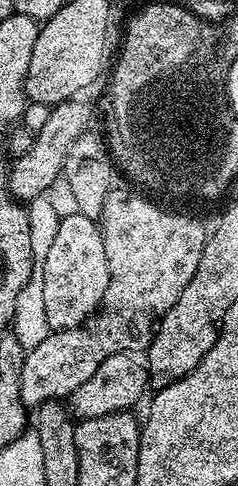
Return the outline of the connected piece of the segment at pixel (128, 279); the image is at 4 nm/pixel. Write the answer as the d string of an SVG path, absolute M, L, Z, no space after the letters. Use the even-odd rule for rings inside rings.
M113 186L110 189L99 219L109 267L109 285L101 299L101 307L80 328L50 331L49 336L39 342L39 346L24 353L19 390L21 401L26 406L36 406L48 400L64 401L72 397L73 392L79 390L79 386L83 386L83 382L87 382L95 370L99 370L103 358L111 358L111 354L144 353L153 340L153 333L161 317L167 314L167 310L171 310L171 306L175 306L179 294L183 294L183 286L187 286L187 282L191 282L195 276L195 266L199 266L199 258L203 254L207 228L195 217L184 216L181 213L184 211L170 210L140 191L125 188Z

